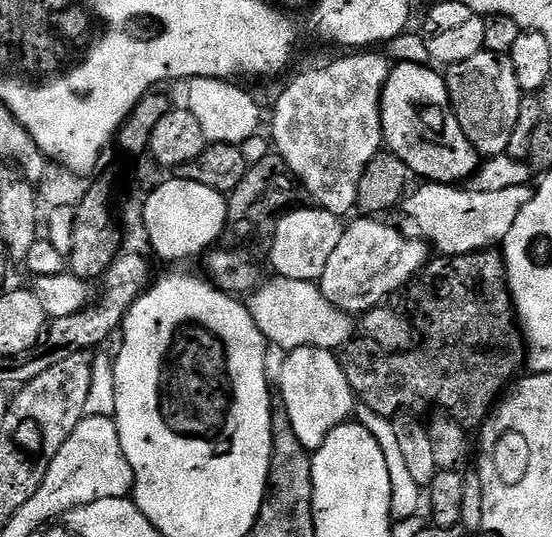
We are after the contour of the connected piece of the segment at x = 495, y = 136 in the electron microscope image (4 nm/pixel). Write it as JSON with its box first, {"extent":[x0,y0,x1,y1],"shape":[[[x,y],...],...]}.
{"extent":[444,52,523,158],"shape":[[[483,52],[449,67],[444,77],[450,93],[450,109],[472,148],[486,158],[505,154],[523,98],[520,84],[516,84],[516,68],[512,68],[509,57]]]}

